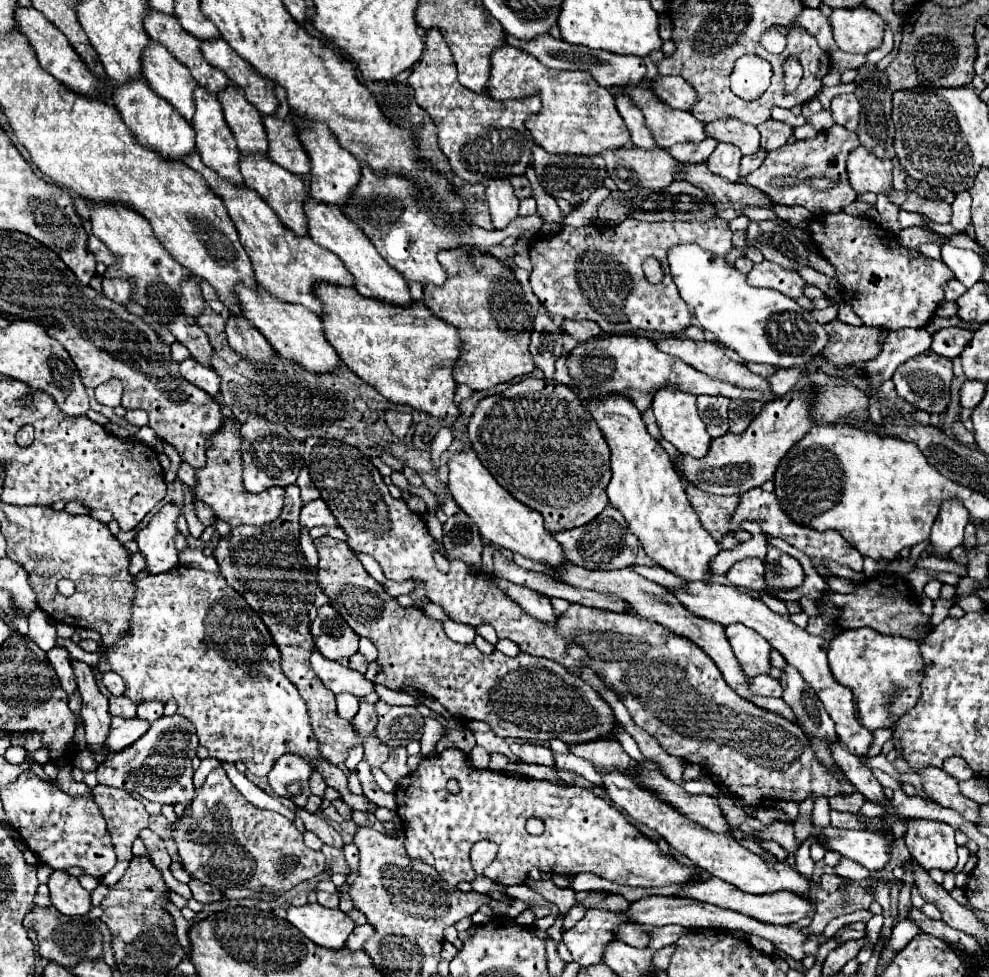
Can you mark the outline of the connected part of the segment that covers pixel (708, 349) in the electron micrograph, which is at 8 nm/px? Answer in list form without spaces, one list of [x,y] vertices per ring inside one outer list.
[[[662,338],[658,340],[658,348],[666,354],[672,354],[686,364],[694,366],[696,370],[708,374],[714,380],[728,382],[732,386],[740,386],[744,390],[758,390],[758,392],[770,392],[770,384],[764,376],[752,374],[746,364],[734,362],[716,344],[712,342],[694,342],[688,338]]]

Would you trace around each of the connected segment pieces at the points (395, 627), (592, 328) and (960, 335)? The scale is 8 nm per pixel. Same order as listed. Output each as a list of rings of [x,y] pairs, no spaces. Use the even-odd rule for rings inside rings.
[[[320,536],[318,540],[314,540],[314,544],[320,556],[316,578],[322,592],[330,598],[330,606],[336,612],[340,612],[340,616],[358,636],[370,638],[378,648],[376,662],[380,664],[380,670],[374,678],[374,684],[382,684],[390,690],[416,688],[418,692],[424,692],[434,700],[438,700],[450,712],[452,718],[482,720],[490,724],[496,736],[502,738],[522,738],[530,742],[542,742],[542,740],[548,742],[558,738],[566,744],[572,744],[572,742],[590,742],[592,738],[602,738],[604,734],[612,734],[614,716],[610,706],[576,672],[570,672],[562,664],[552,662],[548,658],[538,658],[530,654],[518,654],[516,658],[508,658],[500,650],[484,654],[474,644],[460,646],[458,642],[452,642],[446,636],[440,620],[432,620],[420,608],[398,606],[398,602],[382,588],[382,584],[376,582],[364,570],[362,562],[356,558],[352,550],[348,550],[346,542],[336,540],[332,536]]]
[[[564,320],[564,332],[570,334],[576,342],[588,342],[590,338],[600,336],[600,326],[592,320]]]
[[[950,326],[950,328],[942,328],[934,334],[932,340],[932,350],[948,360],[954,360],[960,356],[960,352],[968,346],[968,342],[972,340],[972,332],[958,328],[958,326]]]

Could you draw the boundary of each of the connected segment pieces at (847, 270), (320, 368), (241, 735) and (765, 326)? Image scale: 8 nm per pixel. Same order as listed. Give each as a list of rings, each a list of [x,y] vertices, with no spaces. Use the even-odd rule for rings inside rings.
[[[840,212],[812,216],[808,228],[822,256],[836,266],[836,278],[842,284],[844,302],[852,306],[866,326],[878,326],[884,330],[922,328],[934,316],[938,304],[944,302],[942,286],[954,280],[952,270],[948,270],[944,262],[918,252],[906,254],[894,236],[882,230],[874,220]]]
[[[238,286],[238,300],[242,314],[264,334],[264,338],[272,344],[272,348],[286,360],[302,366],[308,374],[332,374],[342,366],[342,360],[338,358],[336,350],[330,346],[328,338],[324,338],[322,320],[306,310],[300,304],[288,304],[272,298],[266,294],[264,288],[258,288],[258,292],[252,292],[250,288]]]
[[[176,566],[164,574],[156,574],[156,576],[148,576],[148,578],[142,578],[142,580],[136,580],[138,584],[138,590],[136,590],[136,598],[134,598],[134,606],[132,606],[132,622],[130,622],[130,632],[126,638],[122,638],[114,648],[106,648],[102,646],[100,642],[99,634],[92,629],[75,628],[75,632],[79,634],[81,639],[91,639],[97,644],[100,644],[100,652],[106,654],[106,658],[100,662],[98,670],[104,672],[104,670],[114,670],[116,674],[120,674],[126,682],[126,692],[124,696],[130,698],[134,704],[140,704],[140,702],[150,702],[150,700],[158,700],[162,704],[166,704],[168,700],[174,700],[178,704],[178,714],[186,716],[194,726],[196,726],[196,732],[198,732],[198,738],[200,738],[200,746],[206,746],[210,756],[212,758],[218,758],[218,760],[224,760],[228,764],[236,764],[236,762],[244,762],[246,768],[254,774],[254,776],[266,776],[268,770],[272,768],[272,762],[276,762],[276,758],[280,758],[282,754],[296,754],[300,758],[304,758],[308,764],[312,764],[314,760],[324,760],[324,756],[320,754],[318,750],[318,740],[314,736],[314,730],[312,730],[312,724],[310,724],[310,714],[308,714],[308,706],[306,702],[302,700],[298,688],[282,674],[282,666],[280,666],[280,650],[278,646],[274,644],[272,640],[272,634],[270,630],[266,628],[266,624],[262,622],[262,618],[244,602],[244,598],[232,590],[222,574],[216,574],[216,572],[204,572],[204,570],[198,570],[198,568],[190,568],[190,566]]]
[[[696,244],[672,246],[668,262],[680,296],[694,312],[698,326],[712,332],[716,340],[732,348],[746,364],[762,362],[776,368],[804,368],[816,356],[808,350],[810,312],[792,298],[772,288],[748,286],[744,274]]]

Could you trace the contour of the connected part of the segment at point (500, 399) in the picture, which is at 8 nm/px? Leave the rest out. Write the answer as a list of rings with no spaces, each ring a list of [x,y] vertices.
[[[524,378],[508,390],[484,398],[474,410],[468,432],[472,448],[478,458],[484,458],[484,466],[498,484],[516,500],[542,512],[548,532],[556,534],[560,530],[582,526],[596,518],[608,504],[606,486],[610,482],[610,450],[594,418],[582,408],[580,398],[576,398],[572,388],[552,380]]]

